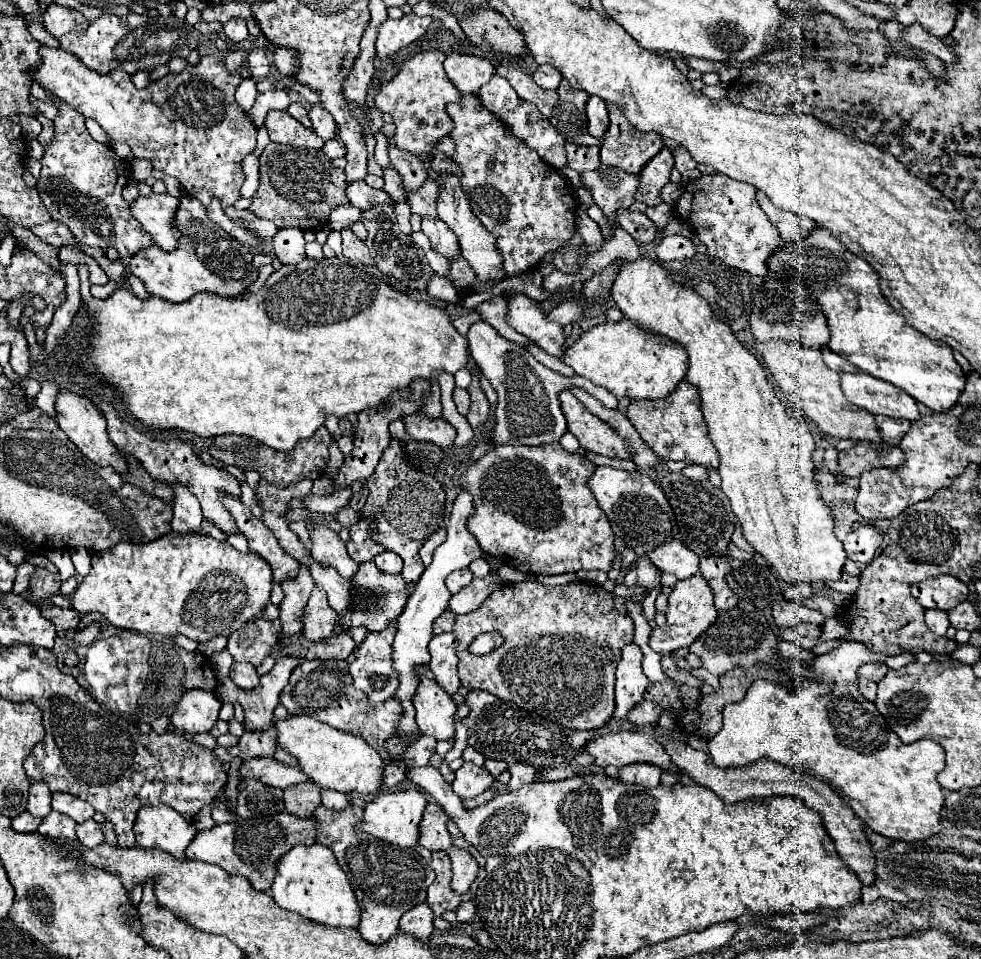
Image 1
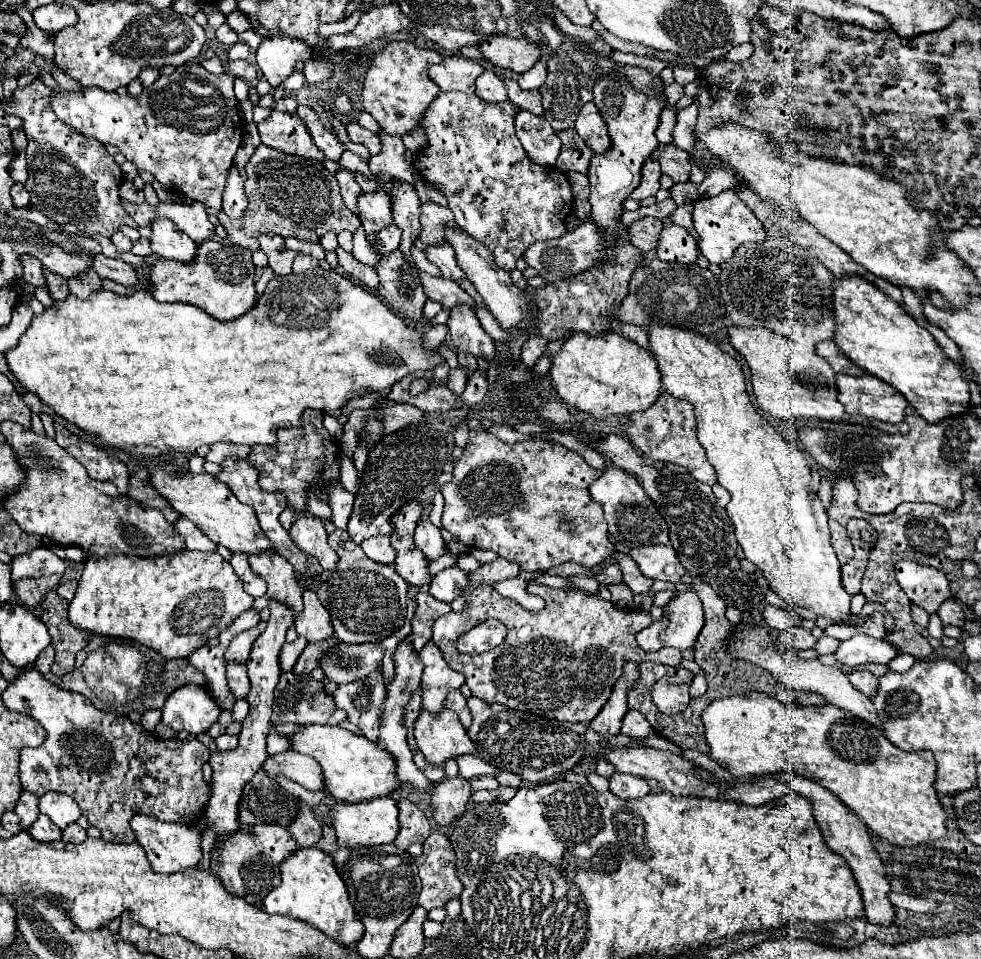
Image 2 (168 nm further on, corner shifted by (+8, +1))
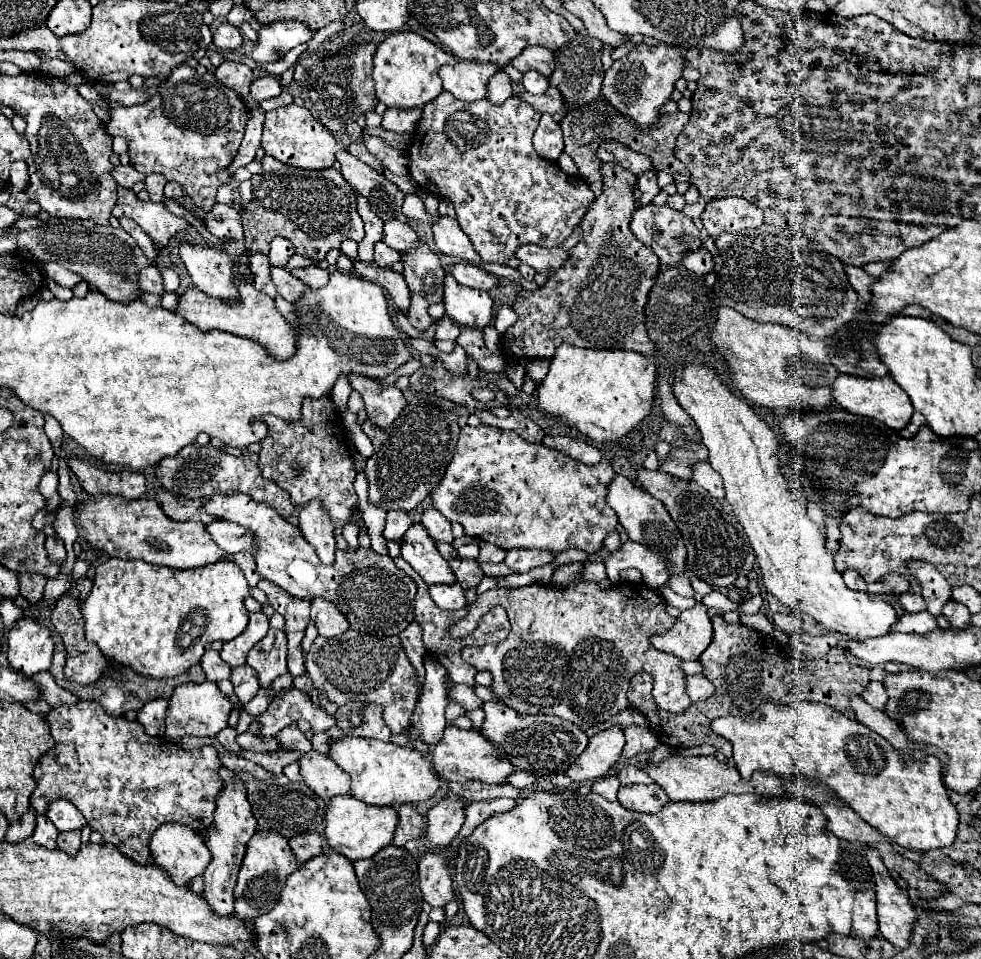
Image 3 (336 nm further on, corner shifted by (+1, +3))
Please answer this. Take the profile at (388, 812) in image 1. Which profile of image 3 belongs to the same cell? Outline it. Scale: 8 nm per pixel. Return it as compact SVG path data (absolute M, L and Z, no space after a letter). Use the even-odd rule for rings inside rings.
M349 794L347 796L335 796L329 802L327 812L325 812L323 836L325 836L329 848L343 854L351 862L355 862L355 860L361 860L361 858L371 858L381 848L389 846L391 840L393 840L397 822L399 822L397 810L393 810L391 806L381 808L381 806L363 804L361 800L349 796Z

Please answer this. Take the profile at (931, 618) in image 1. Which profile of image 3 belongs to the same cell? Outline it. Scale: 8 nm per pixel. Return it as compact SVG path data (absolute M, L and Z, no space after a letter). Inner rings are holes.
M905 592L899 596L899 606L905 610L905 612L921 612L925 610L925 602L919 594L911 594L911 592Z

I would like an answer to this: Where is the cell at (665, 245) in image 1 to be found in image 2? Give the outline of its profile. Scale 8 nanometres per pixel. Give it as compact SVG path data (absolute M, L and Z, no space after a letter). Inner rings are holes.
M672 224L662 230L656 254L664 262L692 264L696 262L696 256L698 256L698 244L684 228Z

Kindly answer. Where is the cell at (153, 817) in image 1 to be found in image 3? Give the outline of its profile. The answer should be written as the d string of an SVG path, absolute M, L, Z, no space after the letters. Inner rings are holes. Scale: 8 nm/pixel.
M163 824L163 826L159 826L159 830L153 832L153 838L149 842L149 850L151 850L153 862L157 866L161 866L163 870L167 870L167 874L171 876L171 880L177 886L189 886L189 882L195 876L201 876L211 862L211 852L205 846L205 842L201 840L201 834L183 826L183 824Z

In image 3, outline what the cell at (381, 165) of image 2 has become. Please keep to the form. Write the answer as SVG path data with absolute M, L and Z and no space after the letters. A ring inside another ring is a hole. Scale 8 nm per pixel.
M389 108L383 116L383 128L393 130L393 132L415 132L421 112L423 112L421 108L413 108L413 110Z

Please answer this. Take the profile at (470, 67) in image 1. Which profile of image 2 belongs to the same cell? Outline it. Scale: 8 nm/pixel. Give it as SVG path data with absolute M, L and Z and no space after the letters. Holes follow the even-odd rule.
M452 54L446 56L440 64L434 64L428 72L442 92L460 90L466 94L474 94L474 82L484 72L484 66L476 60Z

